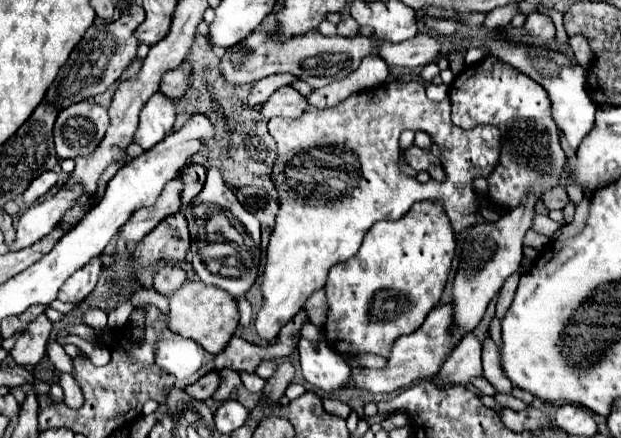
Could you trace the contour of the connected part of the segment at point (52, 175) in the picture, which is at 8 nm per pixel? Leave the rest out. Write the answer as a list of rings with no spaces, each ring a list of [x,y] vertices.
[[[45,171],[41,173],[41,177],[37,177],[37,181],[33,181],[33,185],[29,185],[29,189],[25,191],[25,203],[35,203],[39,197],[43,197],[51,187],[55,187],[57,183],[57,173],[55,171]]]

